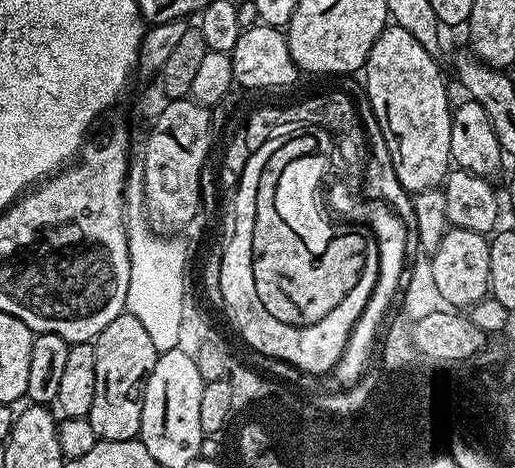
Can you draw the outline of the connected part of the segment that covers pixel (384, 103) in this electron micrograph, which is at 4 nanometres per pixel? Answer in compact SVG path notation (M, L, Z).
M389 25L386 26L385 30L381 32L381 36L375 41L375 45L369 54L369 59L365 62L363 68L364 88L369 95L371 109L374 111L375 117L379 121L379 129L383 133L383 141L387 141L387 153L391 153L391 165L395 165L395 177L399 177L399 185L403 185L403 189L407 189L411 193L440 188L445 182L445 176L448 175L451 170L449 154L451 153L451 117L453 113L451 110L451 102L449 103L449 95L445 92L445 79L441 76L441 71L437 68L436 62L438 62L438 60L435 56L423 49L422 45L419 45L419 43L415 41L415 37L413 37L410 32L396 25Z

